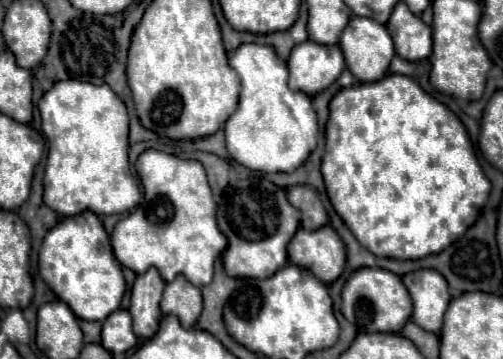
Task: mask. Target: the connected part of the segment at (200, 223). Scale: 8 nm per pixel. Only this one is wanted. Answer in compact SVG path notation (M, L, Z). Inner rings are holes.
M145 149L135 169L143 185L143 201L115 225L113 255L135 273L157 267L167 283L177 275L185 275L197 287L211 283L213 263L227 241L215 219L215 201L203 165L197 159L187 161L159 149Z

